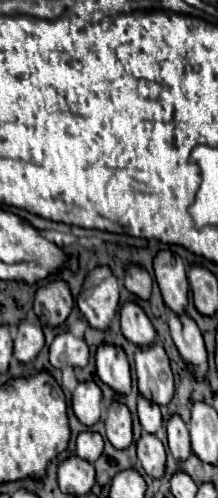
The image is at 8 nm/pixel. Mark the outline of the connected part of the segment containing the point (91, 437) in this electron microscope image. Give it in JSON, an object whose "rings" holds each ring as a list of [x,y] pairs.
{"rings":[[[82,432],[76,440],[76,454],[82,460],[96,462],[102,456],[102,450],[104,450],[104,442],[98,432]]]}

